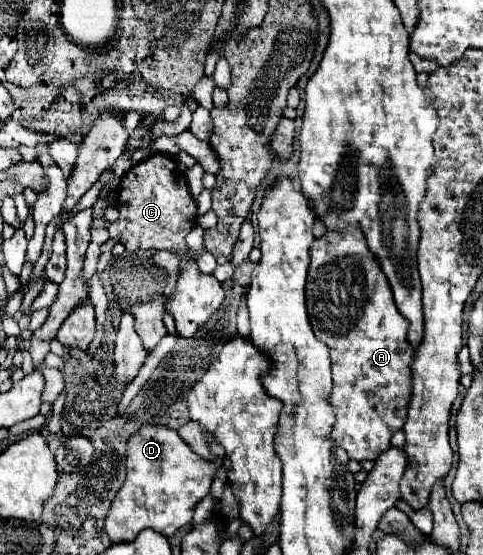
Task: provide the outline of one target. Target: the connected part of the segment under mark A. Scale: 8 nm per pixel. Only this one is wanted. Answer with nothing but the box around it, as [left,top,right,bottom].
[307,227,413,459]

